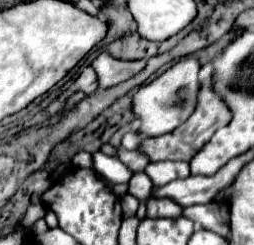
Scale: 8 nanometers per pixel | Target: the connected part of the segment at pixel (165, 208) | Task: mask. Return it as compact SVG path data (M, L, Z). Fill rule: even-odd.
M147 199L147 217L179 217L181 207L171 199Z

